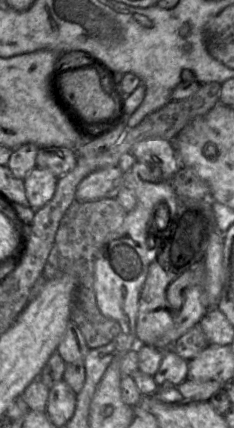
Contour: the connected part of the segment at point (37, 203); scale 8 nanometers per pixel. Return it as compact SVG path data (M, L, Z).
M35 167L24 179L26 196L30 207L38 211L54 196L58 177L46 169Z

